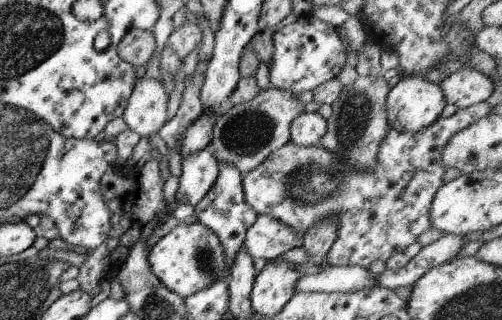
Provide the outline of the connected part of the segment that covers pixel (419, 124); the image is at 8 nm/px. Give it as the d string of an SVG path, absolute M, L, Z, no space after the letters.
M401 76L385 97L385 119L388 127L395 131L415 133L429 127L439 117L445 104L439 84L431 83L421 76Z

